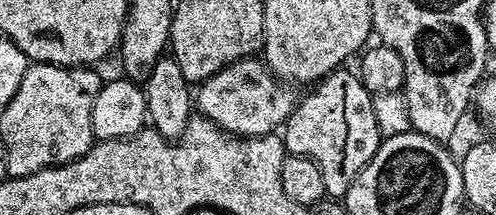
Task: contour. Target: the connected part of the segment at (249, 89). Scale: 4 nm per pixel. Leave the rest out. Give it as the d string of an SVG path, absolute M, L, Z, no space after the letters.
M260 57L241 58L238 62L232 62L227 68L215 72L215 76L211 76L196 87L195 106L200 117L209 118L228 134L235 134L238 138L258 138L264 134L272 134L278 128L284 127L285 122L291 116L293 107L299 101L298 95L293 95L293 90L292 85L275 77Z

